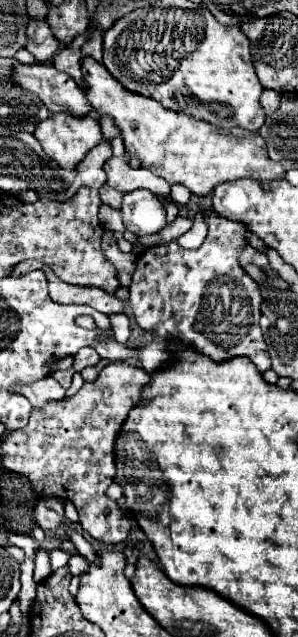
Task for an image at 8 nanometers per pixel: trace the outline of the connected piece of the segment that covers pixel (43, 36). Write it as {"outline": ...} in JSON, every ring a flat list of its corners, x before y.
{"outline":[[30,19,28,29,26,29,26,37,28,37,26,49,40,63,52,59,58,53,58,49,60,49,60,41,52,35,52,31,50,31,50,27,48,27,46,21,34,21,34,19]]}

